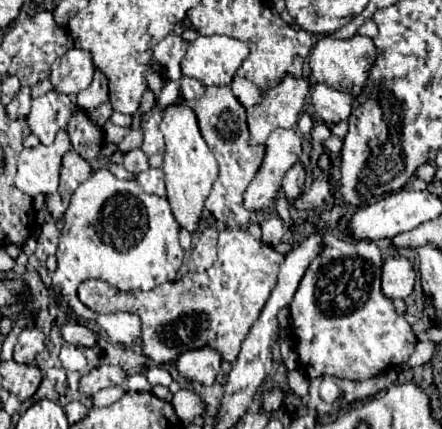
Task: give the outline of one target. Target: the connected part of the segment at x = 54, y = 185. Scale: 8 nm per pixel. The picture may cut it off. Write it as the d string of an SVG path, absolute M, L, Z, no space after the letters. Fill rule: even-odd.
M60 130L50 146L38 144L34 148L24 148L18 156L16 188L28 196L52 194L58 190L58 174L62 166L62 156L72 148L68 132Z

